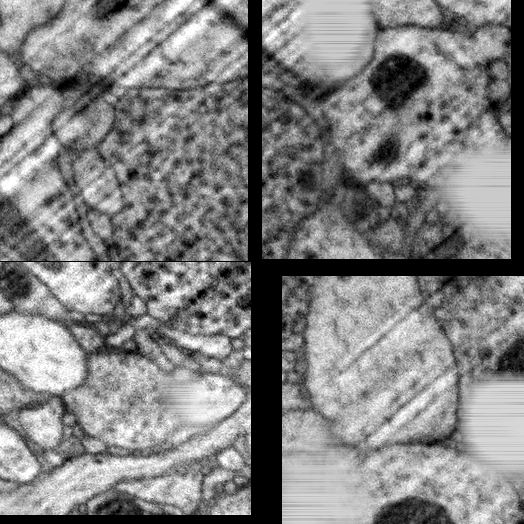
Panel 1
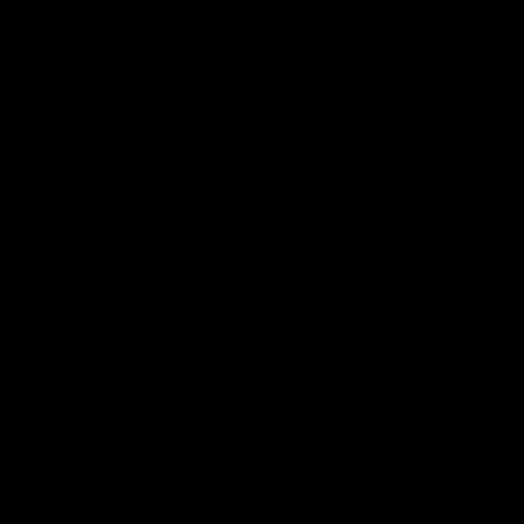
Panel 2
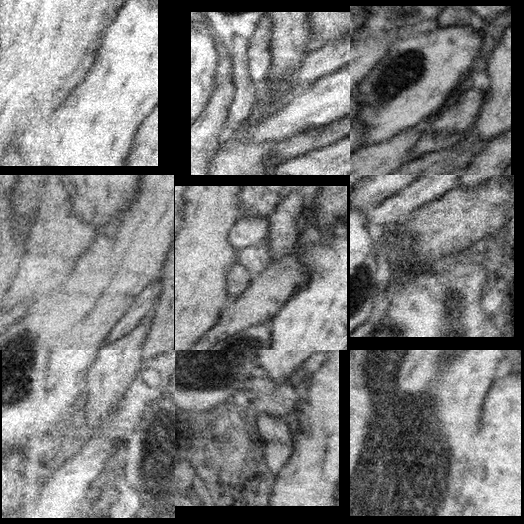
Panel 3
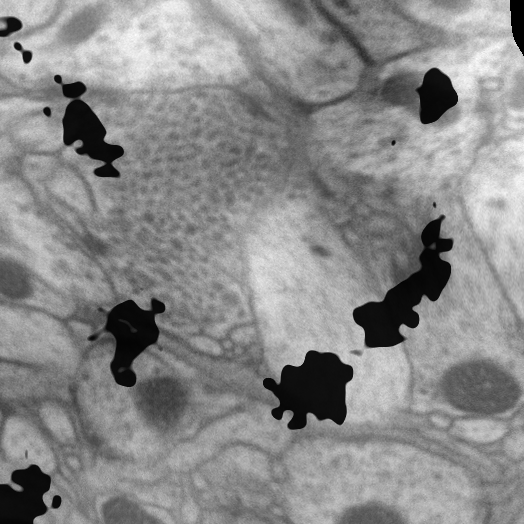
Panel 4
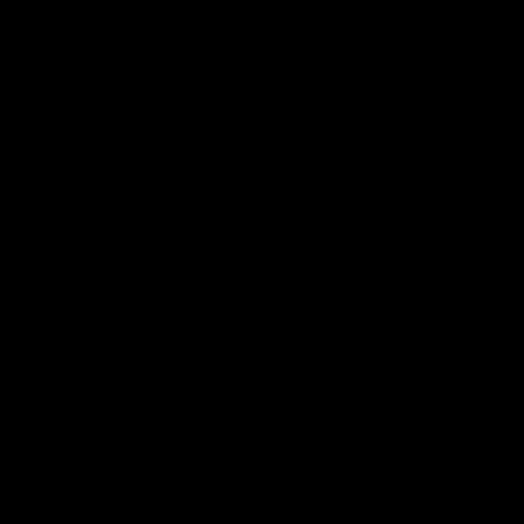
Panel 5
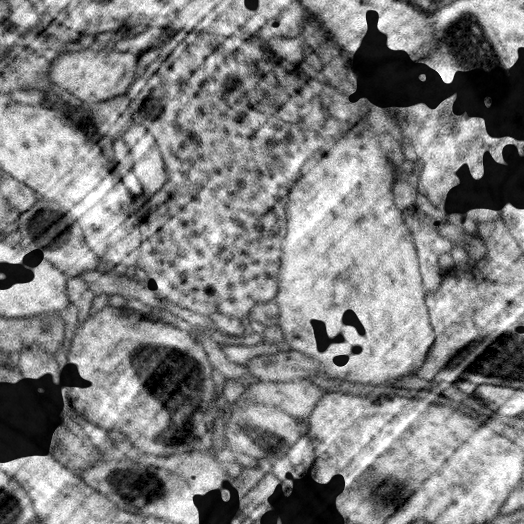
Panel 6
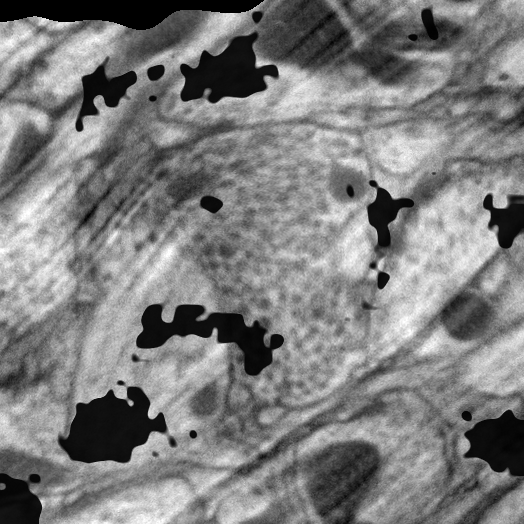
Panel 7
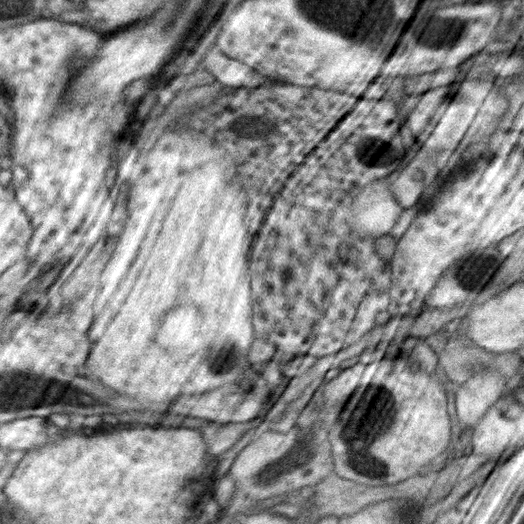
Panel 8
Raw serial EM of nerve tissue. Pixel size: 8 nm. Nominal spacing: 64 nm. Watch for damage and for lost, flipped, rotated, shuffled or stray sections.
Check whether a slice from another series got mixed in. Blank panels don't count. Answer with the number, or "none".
3

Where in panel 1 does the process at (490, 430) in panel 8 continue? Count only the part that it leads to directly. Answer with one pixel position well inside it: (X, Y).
(7, 455)

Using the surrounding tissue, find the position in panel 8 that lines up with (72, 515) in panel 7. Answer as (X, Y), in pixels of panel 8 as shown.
(90, 438)

